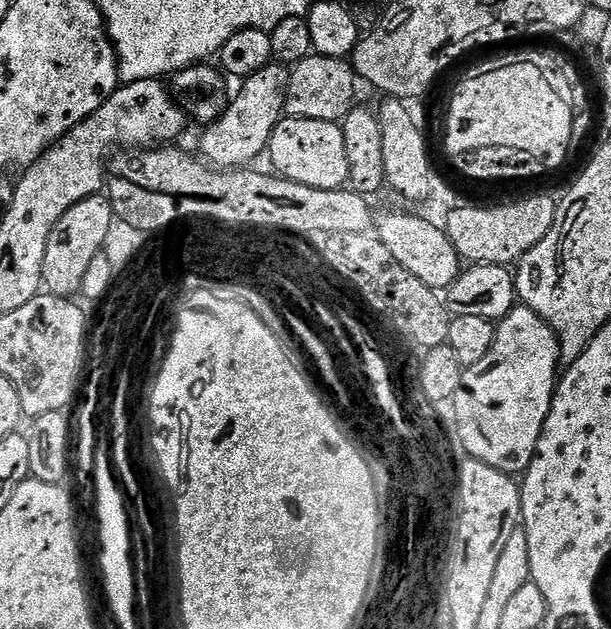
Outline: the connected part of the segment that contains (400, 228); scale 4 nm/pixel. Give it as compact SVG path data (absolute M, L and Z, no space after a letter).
M396 211L393 215L382 216L381 219L379 216L378 234L382 245L386 245L390 253L394 253L398 265L414 273L414 277L421 279L433 291L443 292L460 275L462 270L460 254L454 249L443 226L436 224L435 227L428 219L419 219L416 215L403 215L402 212Z

